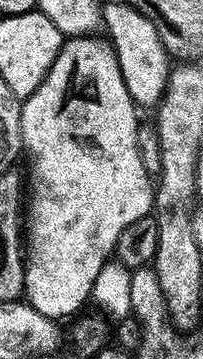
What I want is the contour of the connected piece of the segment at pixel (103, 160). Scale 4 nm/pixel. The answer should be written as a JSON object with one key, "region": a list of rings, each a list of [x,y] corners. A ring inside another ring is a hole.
{"region":[[[89,34],[86,36],[73,36],[65,39],[63,46],[60,47],[58,58],[54,58],[54,66],[42,78],[38,90],[30,94],[20,105],[20,138],[22,148],[25,153],[29,152],[28,168],[32,171],[32,193],[27,193],[26,208],[32,211],[32,217],[26,220],[26,261],[24,265],[24,298],[32,308],[38,310],[44,317],[55,320],[63,320],[76,313],[84,304],[89,301],[93,288],[93,282],[98,276],[99,270],[107,264],[110,257],[115,253],[116,243],[126,230],[134,222],[145,219],[154,208],[154,180],[142,166],[142,154],[138,150],[138,138],[136,131],[139,130],[141,121],[136,120],[138,105],[130,98],[126,90],[126,82],[122,78],[122,70],[118,66],[116,51],[113,50],[111,43],[99,35]]]}

